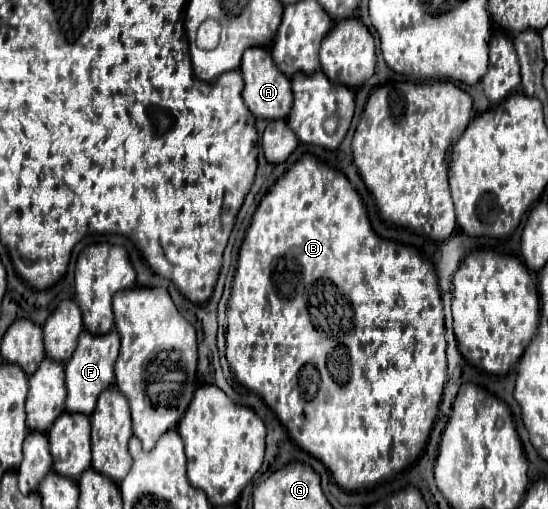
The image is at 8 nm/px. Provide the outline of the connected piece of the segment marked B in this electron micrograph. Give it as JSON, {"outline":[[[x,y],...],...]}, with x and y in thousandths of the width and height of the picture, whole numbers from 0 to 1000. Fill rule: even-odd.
{"outline":[[[577,308],[547,312],[478,391],[460,438],[449,454],[445,477],[434,497],[434,528],[423,556],[423,580],[416,591],[416,646],[412,646],[412,701],[431,745],[471,772],[485,796],[504,811],[507,827],[522,839],[529,862],[558,890],[588,906],[606,929],[609,949],[628,965],[672,961],[693,953],[708,937],[737,925],[774,886],[814,756],[814,658],[810,658],[810,611],[799,572],[799,548],[788,517],[770,509],[755,485],[737,485],[715,473],[693,470],[672,434],[668,411],[631,352],[628,340],[588,324]]]}

